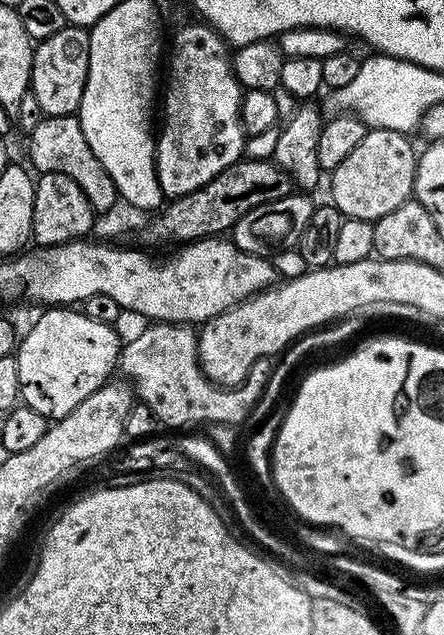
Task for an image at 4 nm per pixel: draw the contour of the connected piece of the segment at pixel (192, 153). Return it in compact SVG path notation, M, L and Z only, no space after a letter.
M198 22L199 24L187 24L184 28L179 28L175 32L175 37L170 37L169 52L171 48L171 57L166 57L165 72L167 68L167 89L161 92L161 108L163 104L163 129L158 129L157 139L155 141L155 169L157 170L157 182L161 186L164 197L174 198L184 196L193 190L197 190L201 186L205 186L205 182L209 182L213 178L217 178L217 174L221 174L221 170L225 170L229 166L233 166L244 155L243 140L245 141L245 133L243 130L242 118L240 112L242 110L242 102L244 89L241 82L235 77L235 69L231 66L232 49L224 40L221 33L215 31L210 24L206 22Z

